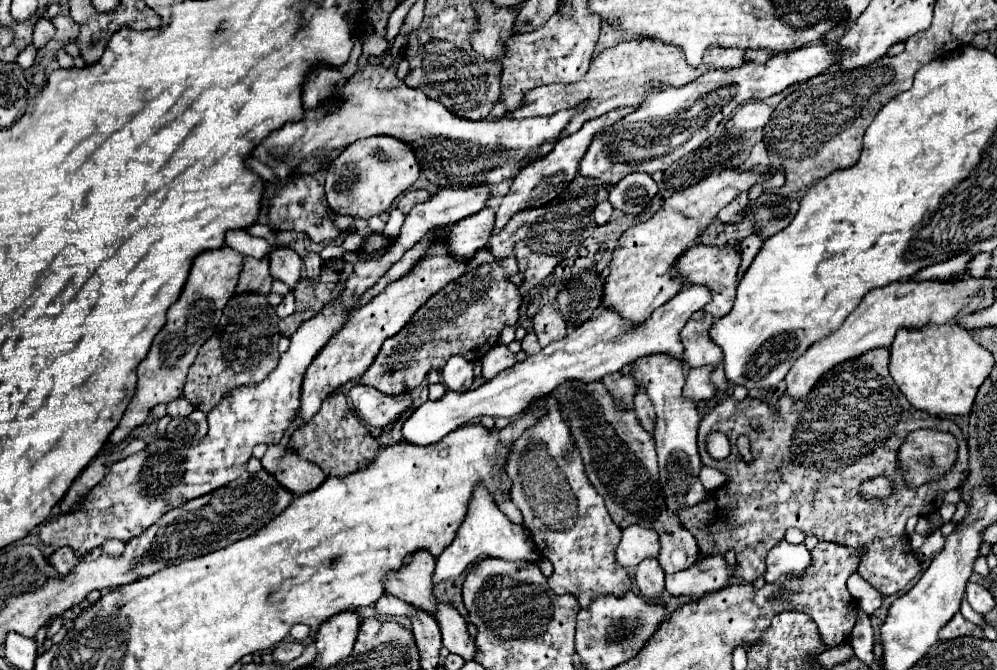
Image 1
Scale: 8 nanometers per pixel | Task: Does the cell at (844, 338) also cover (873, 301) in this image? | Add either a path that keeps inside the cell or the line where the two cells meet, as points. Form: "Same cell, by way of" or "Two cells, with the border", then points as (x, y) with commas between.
Same cell, by way of (870, 317)

